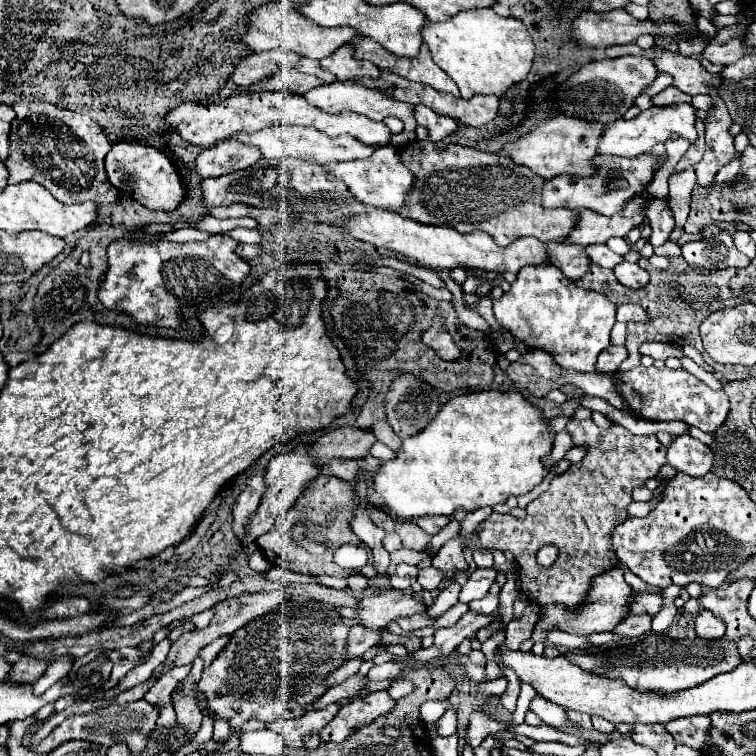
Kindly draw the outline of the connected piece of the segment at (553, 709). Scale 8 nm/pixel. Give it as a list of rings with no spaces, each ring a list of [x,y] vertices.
[[[538,695],[532,699],[530,703],[530,709],[550,727],[556,727],[560,731],[568,731],[570,729],[570,721],[568,721],[568,715],[562,707],[556,707],[554,703],[548,703],[546,699],[540,699]]]

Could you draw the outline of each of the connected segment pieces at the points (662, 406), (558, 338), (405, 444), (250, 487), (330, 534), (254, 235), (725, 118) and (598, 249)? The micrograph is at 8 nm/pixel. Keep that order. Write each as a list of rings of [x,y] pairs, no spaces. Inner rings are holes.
[[[634,367],[630,371],[614,371],[612,373],[614,389],[626,403],[628,411],[636,417],[648,421],[684,421],[686,425],[698,427],[706,433],[714,433],[728,417],[730,399],[722,389],[710,389],[698,377],[694,377],[684,367],[680,369],[656,369],[652,367]]]
[[[528,265],[522,267],[518,275],[510,291],[494,301],[494,317],[500,325],[530,349],[552,353],[558,365],[568,365],[576,371],[594,371],[598,353],[610,345],[616,305],[598,291],[576,287],[554,265]],[[542,307],[546,307],[546,311]]]
[[[495,390],[461,394],[440,407],[436,417],[416,435],[402,441],[394,459],[382,461],[372,475],[372,487],[382,497],[384,505],[398,519],[412,519],[424,515],[452,517],[456,509],[476,511],[480,507],[494,507],[506,503],[510,495],[524,495],[546,475],[542,457],[552,449],[552,435],[542,419],[538,407],[530,405],[517,390]]]
[[[266,471],[262,473],[254,473],[252,477],[246,479],[246,489],[240,493],[232,513],[234,513],[234,533],[236,537],[244,535],[244,523],[248,521],[248,517],[252,515],[252,511],[256,511],[264,491],[266,491],[266,483],[264,483],[264,475]]]
[[[318,475],[316,479],[312,479],[308,483],[306,493],[302,497],[306,497],[306,509],[300,511],[300,517],[304,517],[304,515],[308,517],[312,539],[328,541],[332,549],[346,545],[346,543],[362,545],[360,539],[352,533],[352,529],[348,525],[348,519],[352,517],[352,509],[356,507],[356,495],[352,495],[350,483],[344,483],[342,479],[336,479],[332,475]]]
[[[234,229],[234,231],[228,231],[224,235],[232,235],[240,243],[254,243],[256,245],[262,241],[262,235],[258,229]]]
[[[710,85],[710,97],[714,99],[714,107],[706,111],[706,151],[702,161],[696,165],[696,177],[700,187],[708,187],[714,181],[714,175],[720,167],[724,167],[734,157],[734,139],[728,133],[732,123],[726,103],[720,97],[720,89]]]
[[[588,245],[586,253],[588,253],[588,257],[590,257],[592,263],[596,263],[600,267],[608,267],[608,269],[614,269],[618,263],[624,261],[622,255],[612,253],[606,245]]]

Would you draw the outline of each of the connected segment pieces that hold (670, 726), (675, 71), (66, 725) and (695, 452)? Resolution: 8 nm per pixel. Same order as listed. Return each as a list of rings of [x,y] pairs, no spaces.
[[[696,715],[696,717],[684,717],[676,721],[668,721],[664,725],[678,743],[688,745],[692,749],[702,749],[710,731],[710,717],[708,715]]]
[[[644,49],[644,55],[652,55],[652,63],[656,65],[658,73],[668,73],[674,77],[672,85],[688,95],[708,93],[706,83],[716,83],[712,73],[708,73],[696,57],[684,57],[682,53],[674,53],[668,49]]]
[[[144,699],[134,701],[134,703],[122,703],[122,705],[114,701],[108,707],[102,707],[98,711],[90,711],[90,713],[84,713],[84,715],[68,717],[40,745],[28,745],[28,747],[32,751],[36,751],[38,755],[44,755],[44,751],[52,751],[54,747],[58,747],[64,741],[86,739],[86,741],[100,743],[100,745],[106,745],[106,747],[112,747],[116,743],[126,743],[126,745],[132,745],[132,751],[140,753],[140,749],[146,745],[148,731],[152,731],[152,727],[156,727],[156,717],[158,717],[158,713]]]
[[[690,435],[676,437],[670,447],[666,449],[666,461],[676,471],[682,471],[692,477],[706,475],[712,469],[712,449],[698,439],[692,439]]]

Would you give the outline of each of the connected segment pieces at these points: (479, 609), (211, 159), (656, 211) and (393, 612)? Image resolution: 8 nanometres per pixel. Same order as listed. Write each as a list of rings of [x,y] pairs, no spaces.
[[[496,583],[496,585],[490,587],[486,597],[482,597],[480,601],[472,601],[470,609],[476,611],[476,613],[492,613],[498,607],[498,599],[500,599],[500,587]]]
[[[220,143],[210,149],[202,149],[196,155],[194,169],[202,179],[222,177],[232,171],[244,169],[260,159],[258,147],[248,147],[244,143]]]
[[[658,197],[648,199],[644,211],[646,211],[646,217],[648,217],[650,227],[652,227],[650,245],[652,247],[664,245],[670,237],[670,231],[674,229],[674,215],[672,215],[666,199],[658,199]]]
[[[384,591],[380,595],[364,597],[358,601],[358,623],[364,625],[370,631],[386,629],[390,621],[396,621],[400,617],[410,617],[414,613],[424,611],[426,607],[418,601],[414,601],[412,595],[406,595],[402,591]]]

